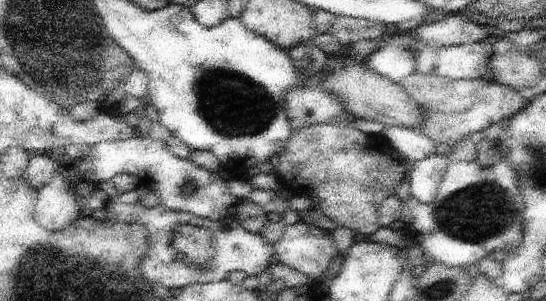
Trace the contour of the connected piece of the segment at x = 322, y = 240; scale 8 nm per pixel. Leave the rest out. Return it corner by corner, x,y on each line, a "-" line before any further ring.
301,220
286,224
282,238
276,243
276,255
281,263
321,279
338,255
332,231
307,225

